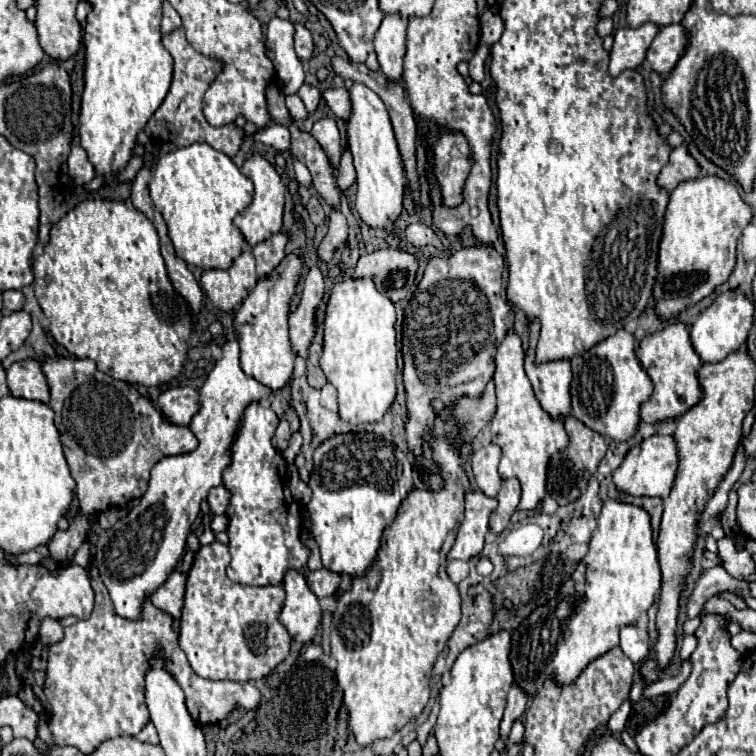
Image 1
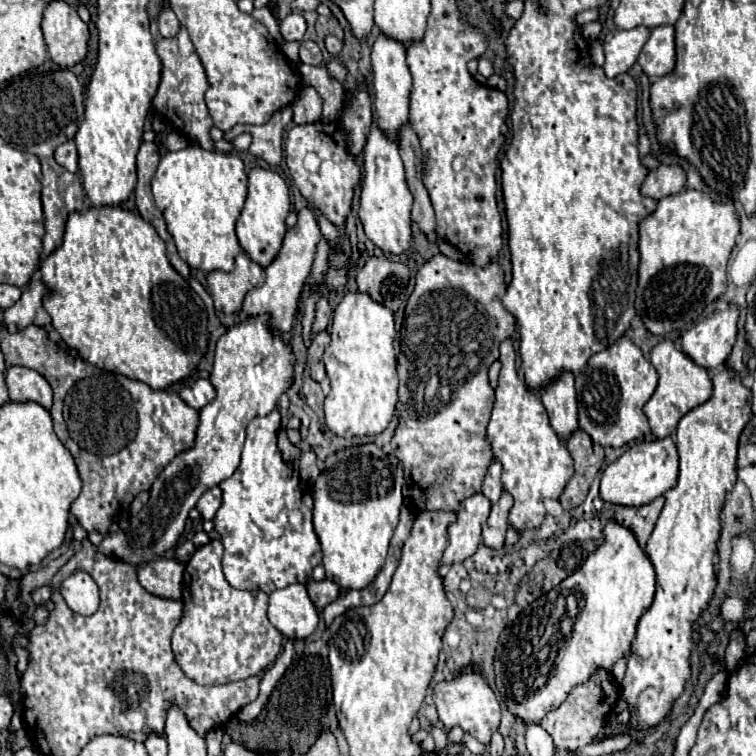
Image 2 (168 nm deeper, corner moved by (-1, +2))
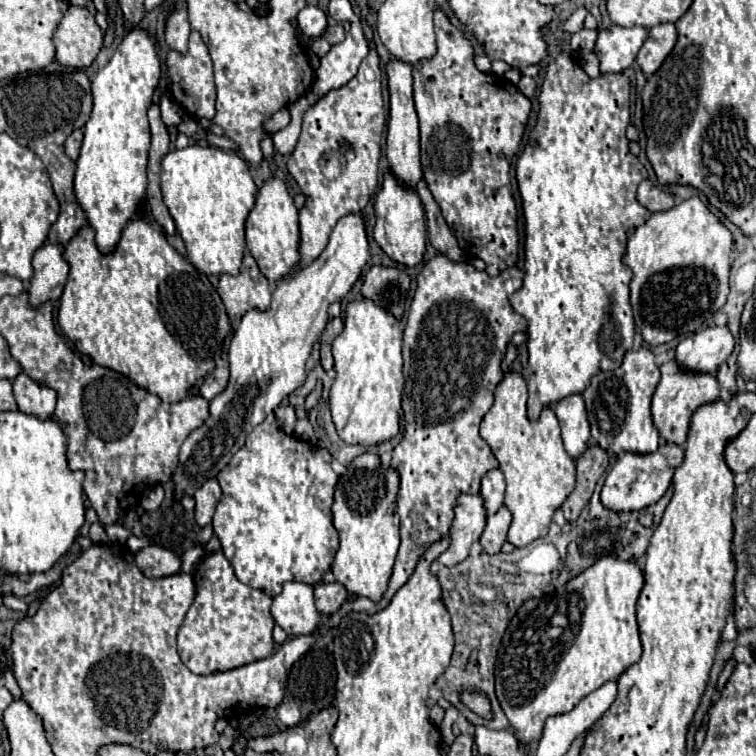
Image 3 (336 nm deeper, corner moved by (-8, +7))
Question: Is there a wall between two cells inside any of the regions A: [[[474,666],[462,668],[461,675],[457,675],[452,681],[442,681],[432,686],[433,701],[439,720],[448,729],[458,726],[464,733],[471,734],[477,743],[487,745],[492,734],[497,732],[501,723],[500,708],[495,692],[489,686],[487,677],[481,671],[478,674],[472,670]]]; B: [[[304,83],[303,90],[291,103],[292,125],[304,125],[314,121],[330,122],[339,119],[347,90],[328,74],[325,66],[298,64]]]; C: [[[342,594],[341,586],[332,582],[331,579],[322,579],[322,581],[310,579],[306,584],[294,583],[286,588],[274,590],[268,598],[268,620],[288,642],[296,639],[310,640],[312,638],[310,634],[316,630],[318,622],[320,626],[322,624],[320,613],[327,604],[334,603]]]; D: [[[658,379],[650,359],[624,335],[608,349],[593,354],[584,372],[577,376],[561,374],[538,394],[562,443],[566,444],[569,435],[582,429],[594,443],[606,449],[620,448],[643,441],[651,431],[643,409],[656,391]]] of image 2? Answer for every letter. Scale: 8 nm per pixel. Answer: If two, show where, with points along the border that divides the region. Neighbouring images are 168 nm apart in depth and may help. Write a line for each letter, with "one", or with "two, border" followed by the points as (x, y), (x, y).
A: one
B: two, border (304, 85), (309, 84), (322, 100), (321, 120)
C: two, border (305, 584), (309, 599), (319, 613)
D: two, border (575, 376), (574, 389), (576, 392), (579, 428)

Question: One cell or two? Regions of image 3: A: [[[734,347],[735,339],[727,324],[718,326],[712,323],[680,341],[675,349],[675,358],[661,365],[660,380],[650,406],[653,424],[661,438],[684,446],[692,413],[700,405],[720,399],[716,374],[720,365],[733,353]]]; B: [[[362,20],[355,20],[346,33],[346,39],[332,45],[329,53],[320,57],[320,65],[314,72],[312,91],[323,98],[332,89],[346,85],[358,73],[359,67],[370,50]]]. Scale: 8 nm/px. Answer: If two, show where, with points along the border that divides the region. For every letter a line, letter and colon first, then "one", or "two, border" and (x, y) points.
A: two, border (674, 359), (692, 370), (715, 374)
B: one

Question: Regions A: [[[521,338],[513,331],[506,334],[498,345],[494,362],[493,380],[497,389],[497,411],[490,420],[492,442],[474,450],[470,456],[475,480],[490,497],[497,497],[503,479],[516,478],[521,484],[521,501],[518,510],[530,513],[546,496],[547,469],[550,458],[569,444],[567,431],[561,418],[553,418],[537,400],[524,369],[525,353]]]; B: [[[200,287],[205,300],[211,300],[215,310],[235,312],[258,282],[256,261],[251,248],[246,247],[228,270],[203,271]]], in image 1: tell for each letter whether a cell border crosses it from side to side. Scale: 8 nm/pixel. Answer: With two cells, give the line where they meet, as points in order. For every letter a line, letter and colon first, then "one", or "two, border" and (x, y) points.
A: two, border (492, 440), (501, 450), (497, 470), (502, 479)
B: one

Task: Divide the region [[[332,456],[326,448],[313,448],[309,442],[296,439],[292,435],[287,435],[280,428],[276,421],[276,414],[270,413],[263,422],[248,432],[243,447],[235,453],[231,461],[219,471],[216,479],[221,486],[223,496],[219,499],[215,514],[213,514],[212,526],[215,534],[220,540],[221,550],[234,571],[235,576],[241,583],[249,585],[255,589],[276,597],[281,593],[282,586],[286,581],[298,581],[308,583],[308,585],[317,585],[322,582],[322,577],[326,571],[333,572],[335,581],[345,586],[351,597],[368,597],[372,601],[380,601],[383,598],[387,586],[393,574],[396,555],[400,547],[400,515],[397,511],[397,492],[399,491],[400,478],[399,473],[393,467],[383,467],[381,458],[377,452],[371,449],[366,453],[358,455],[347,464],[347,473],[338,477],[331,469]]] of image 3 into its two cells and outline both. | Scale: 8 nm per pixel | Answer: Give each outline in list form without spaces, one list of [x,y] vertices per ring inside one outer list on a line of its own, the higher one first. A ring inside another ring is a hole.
[[[270,413],[265,417],[263,422],[258,423],[257,426],[248,432],[243,447],[235,453],[231,461],[219,471],[216,479],[221,486],[223,496],[219,499],[215,514],[213,514],[212,526],[215,534],[220,540],[221,550],[234,571],[235,576],[241,583],[249,585],[255,589],[276,597],[281,593],[282,586],[286,581],[298,581],[300,583],[308,583],[308,585],[317,585],[322,582],[322,577],[326,571],[330,571],[337,548],[339,547],[338,533],[336,533],[335,526],[333,526],[331,505],[334,499],[334,489],[338,481],[338,476],[334,470],[331,469],[332,456],[326,448],[313,448],[309,442],[296,439],[292,435],[287,435],[280,428],[278,421],[276,421],[276,414]]]
[[[371,449],[353,458],[346,467],[347,473],[338,477],[330,507],[333,526],[339,538],[339,547],[330,570],[335,581],[345,586],[351,597],[368,597],[372,601],[380,601],[387,591],[400,547],[400,515],[397,511],[399,473],[393,467],[383,467],[380,456]]]

